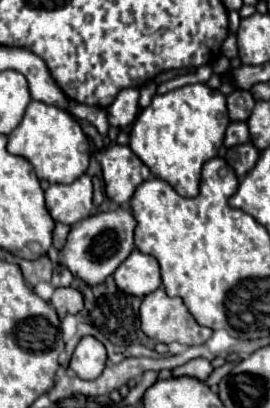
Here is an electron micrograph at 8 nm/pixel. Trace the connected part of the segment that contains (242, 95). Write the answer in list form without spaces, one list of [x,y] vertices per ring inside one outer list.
[[[234,89],[228,95],[228,113],[230,113],[230,121],[246,121],[250,117],[250,111],[254,109],[254,97],[250,95],[250,91],[244,89]]]

